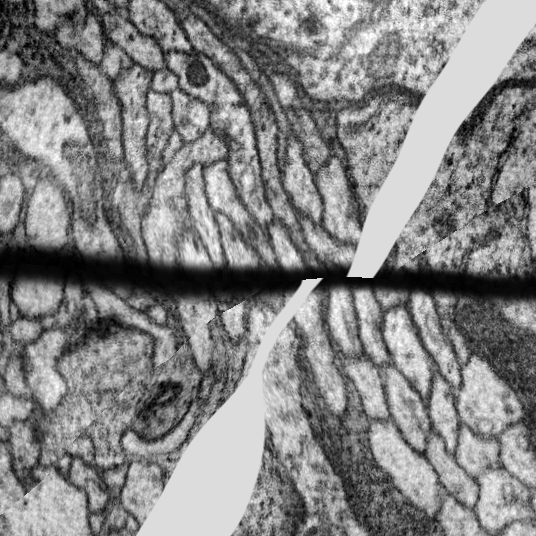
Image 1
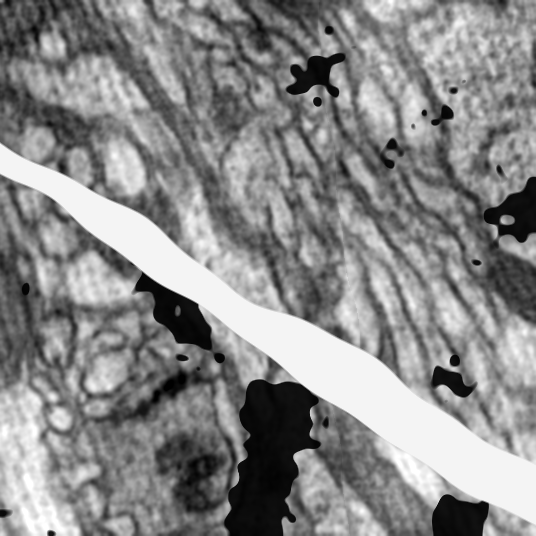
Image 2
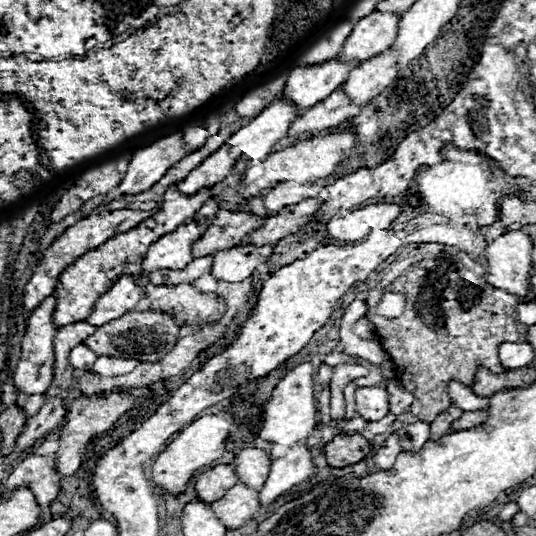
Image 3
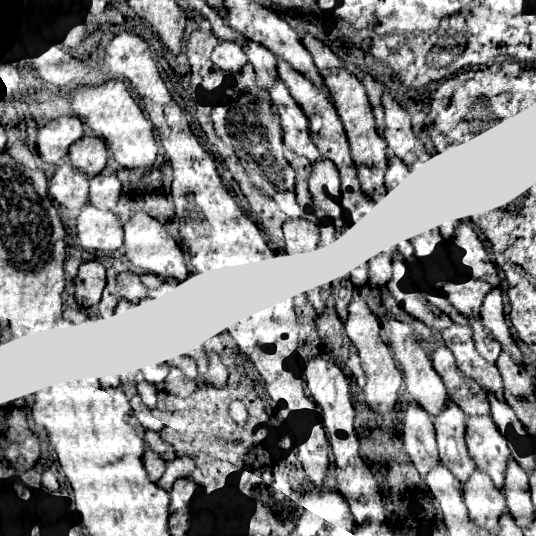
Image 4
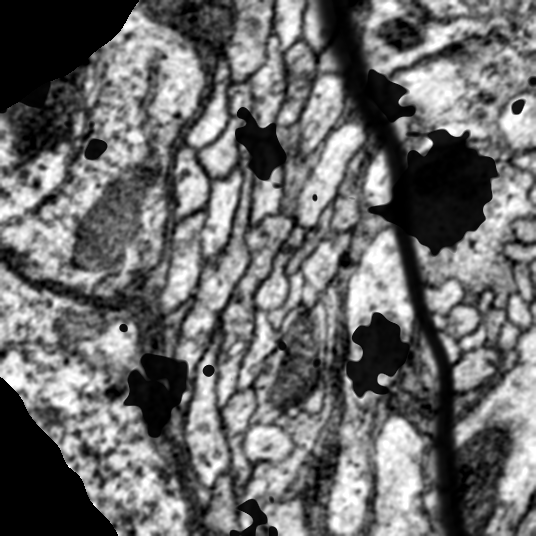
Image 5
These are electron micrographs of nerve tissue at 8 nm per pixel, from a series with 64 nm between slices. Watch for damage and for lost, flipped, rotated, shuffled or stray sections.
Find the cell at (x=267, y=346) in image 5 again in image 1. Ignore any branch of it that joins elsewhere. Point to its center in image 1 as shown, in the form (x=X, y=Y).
(x=191, y=118)

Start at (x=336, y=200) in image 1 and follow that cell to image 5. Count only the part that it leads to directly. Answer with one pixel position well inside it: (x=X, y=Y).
(x=192, y=187)

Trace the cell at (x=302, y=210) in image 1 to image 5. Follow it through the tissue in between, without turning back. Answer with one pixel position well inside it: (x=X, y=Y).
(x=221, y=205)

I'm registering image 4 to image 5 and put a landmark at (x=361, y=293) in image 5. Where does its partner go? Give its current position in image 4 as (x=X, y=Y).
(x=250, y=246)

